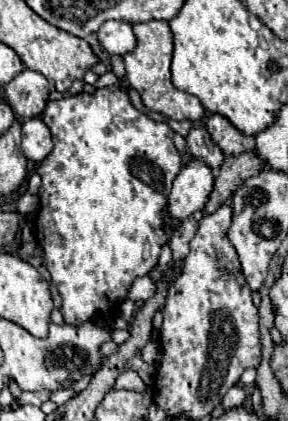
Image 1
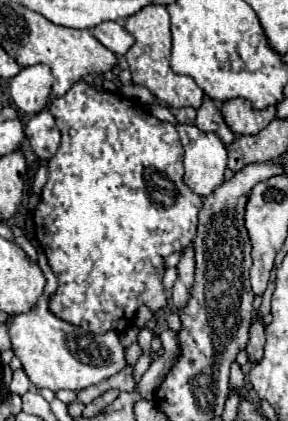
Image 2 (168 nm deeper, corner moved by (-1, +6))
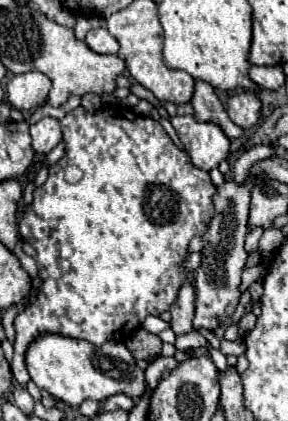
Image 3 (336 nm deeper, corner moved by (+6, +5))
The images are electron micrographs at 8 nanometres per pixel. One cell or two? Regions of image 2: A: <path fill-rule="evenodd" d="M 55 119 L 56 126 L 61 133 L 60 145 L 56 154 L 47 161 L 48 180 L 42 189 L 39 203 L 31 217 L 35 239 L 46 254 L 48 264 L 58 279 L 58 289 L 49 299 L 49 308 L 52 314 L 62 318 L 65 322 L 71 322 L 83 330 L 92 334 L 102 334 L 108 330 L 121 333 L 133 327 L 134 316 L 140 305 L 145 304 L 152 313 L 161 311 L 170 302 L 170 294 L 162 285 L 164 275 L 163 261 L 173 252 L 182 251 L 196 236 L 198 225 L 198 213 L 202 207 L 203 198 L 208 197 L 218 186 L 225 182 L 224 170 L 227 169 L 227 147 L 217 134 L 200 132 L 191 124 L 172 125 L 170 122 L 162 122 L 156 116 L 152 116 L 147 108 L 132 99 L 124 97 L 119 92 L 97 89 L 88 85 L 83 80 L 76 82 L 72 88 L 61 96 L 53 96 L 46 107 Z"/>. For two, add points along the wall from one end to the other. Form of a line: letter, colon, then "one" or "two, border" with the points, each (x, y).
A: two, border (176, 126), (183, 148), (182, 180), (202, 198)

